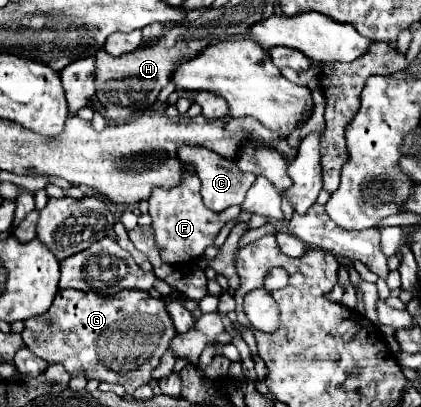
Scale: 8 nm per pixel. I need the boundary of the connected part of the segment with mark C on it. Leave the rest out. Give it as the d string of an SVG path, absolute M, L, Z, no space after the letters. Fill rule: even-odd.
M181 147L179 149L179 159L195 169L197 177L201 179L203 203L211 211L223 211L231 205L241 205L243 199L245 199L245 193L251 187L251 183L255 183L255 175L239 171L239 167L235 167L233 161L227 161L221 155L217 155L213 151L207 151L205 147Z

